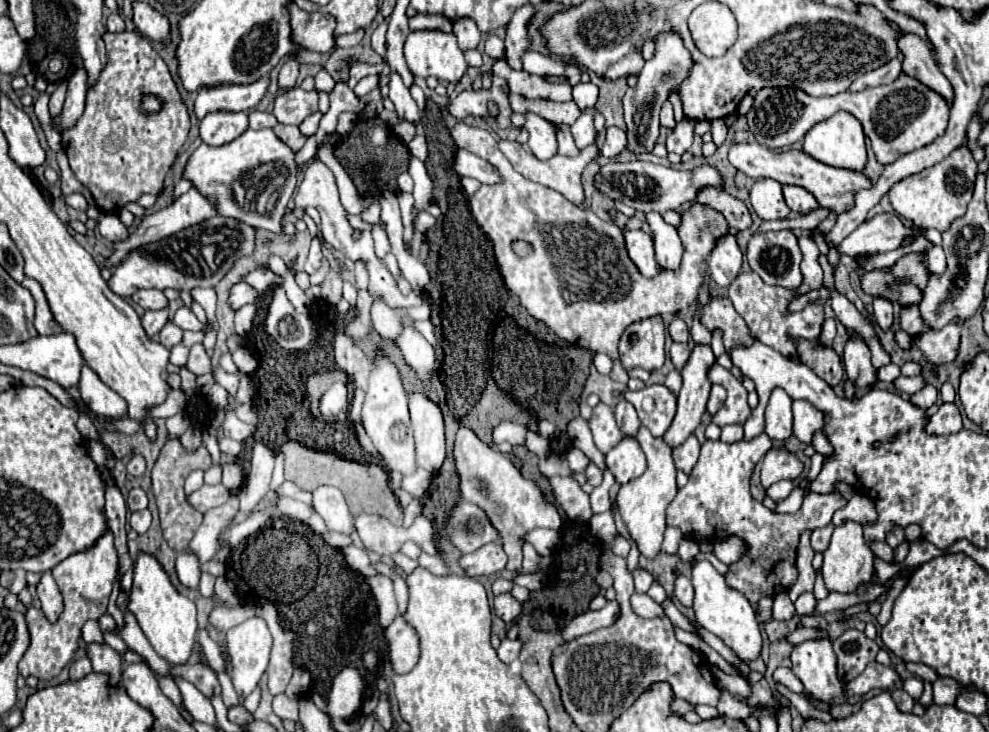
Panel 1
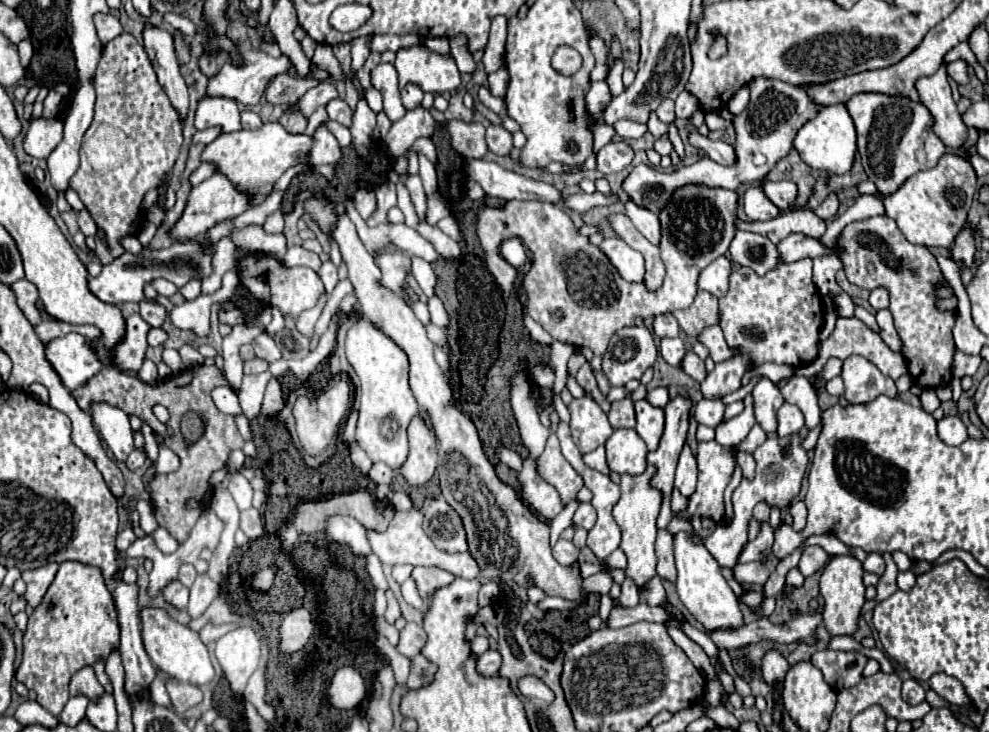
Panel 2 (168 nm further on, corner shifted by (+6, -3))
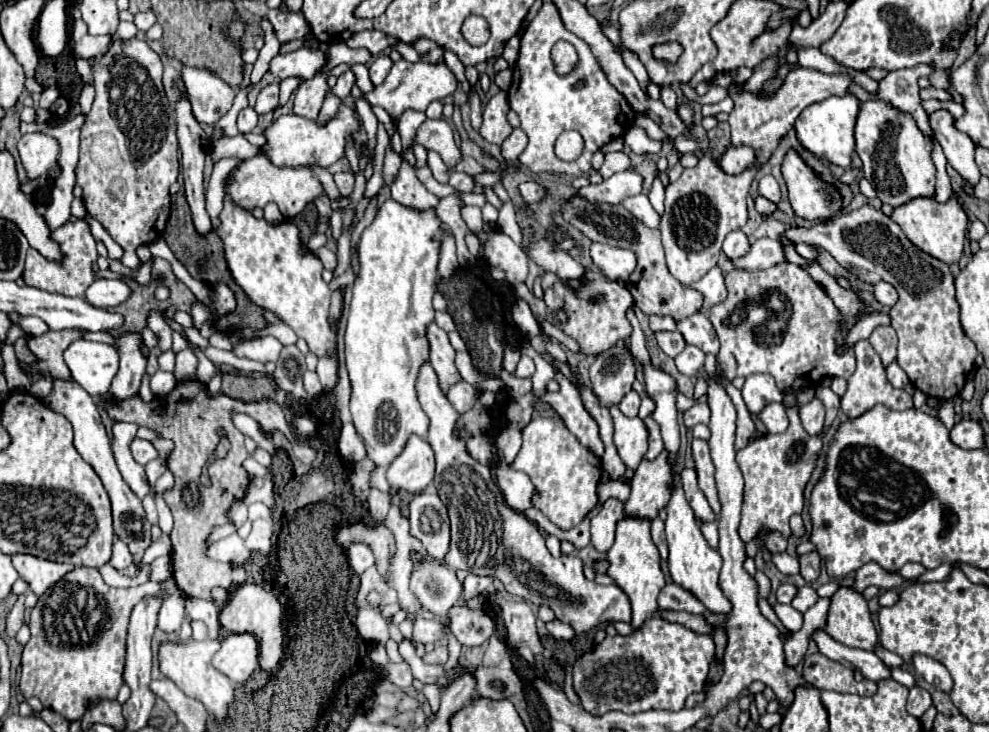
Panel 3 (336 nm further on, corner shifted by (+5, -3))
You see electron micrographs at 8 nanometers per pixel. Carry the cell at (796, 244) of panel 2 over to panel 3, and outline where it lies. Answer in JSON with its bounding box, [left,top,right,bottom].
[733,238,787,270]

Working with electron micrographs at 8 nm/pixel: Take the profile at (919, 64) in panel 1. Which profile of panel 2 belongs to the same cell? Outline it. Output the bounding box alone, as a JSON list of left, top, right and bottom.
[916,68,968,150]

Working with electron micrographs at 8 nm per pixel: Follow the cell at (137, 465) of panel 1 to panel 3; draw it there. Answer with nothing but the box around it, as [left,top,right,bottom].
[131,438,157,466]

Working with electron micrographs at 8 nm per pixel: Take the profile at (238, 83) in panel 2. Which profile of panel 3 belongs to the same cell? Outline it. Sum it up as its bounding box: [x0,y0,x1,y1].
[269,44,327,78]

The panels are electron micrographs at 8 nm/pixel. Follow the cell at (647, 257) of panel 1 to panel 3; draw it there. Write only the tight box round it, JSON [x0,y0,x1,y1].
[591,244,637,282]

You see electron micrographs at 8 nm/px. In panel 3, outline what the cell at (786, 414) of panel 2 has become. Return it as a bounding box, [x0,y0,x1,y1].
[759,402,789,434]

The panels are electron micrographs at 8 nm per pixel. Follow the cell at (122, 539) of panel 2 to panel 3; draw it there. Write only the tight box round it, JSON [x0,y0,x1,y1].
[111,538,133,570]

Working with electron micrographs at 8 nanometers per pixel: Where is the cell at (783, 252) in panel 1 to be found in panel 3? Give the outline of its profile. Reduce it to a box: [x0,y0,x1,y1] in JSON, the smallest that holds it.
[723,230,751,260]

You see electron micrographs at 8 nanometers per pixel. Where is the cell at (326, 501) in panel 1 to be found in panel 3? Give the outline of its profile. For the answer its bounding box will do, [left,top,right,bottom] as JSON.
[345,542,375,574]

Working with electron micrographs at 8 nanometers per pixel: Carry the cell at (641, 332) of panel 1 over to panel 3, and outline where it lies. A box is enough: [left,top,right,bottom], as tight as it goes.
[591,342,637,404]

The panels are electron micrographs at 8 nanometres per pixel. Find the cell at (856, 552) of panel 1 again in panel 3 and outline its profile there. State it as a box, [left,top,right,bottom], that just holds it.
[825,586,877,650]

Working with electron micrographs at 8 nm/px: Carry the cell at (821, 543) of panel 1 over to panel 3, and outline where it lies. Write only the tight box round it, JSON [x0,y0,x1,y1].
[799,550,821,582]

